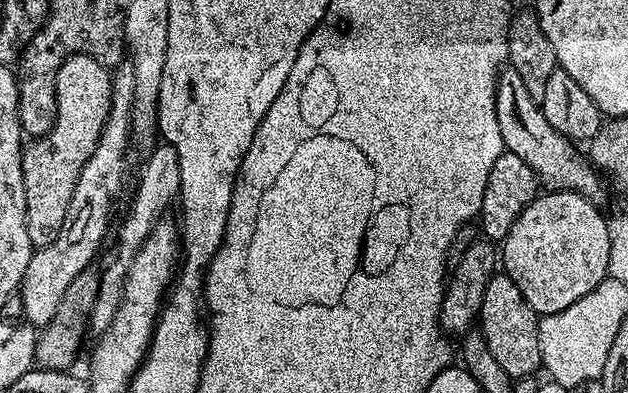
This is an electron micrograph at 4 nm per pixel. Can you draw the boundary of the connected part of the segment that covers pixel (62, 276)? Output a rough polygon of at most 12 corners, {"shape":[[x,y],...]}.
{"shape":[[114,67],[111,111],[65,224],[25,268],[17,302],[36,328],[92,265],[132,149],[133,68]]}

